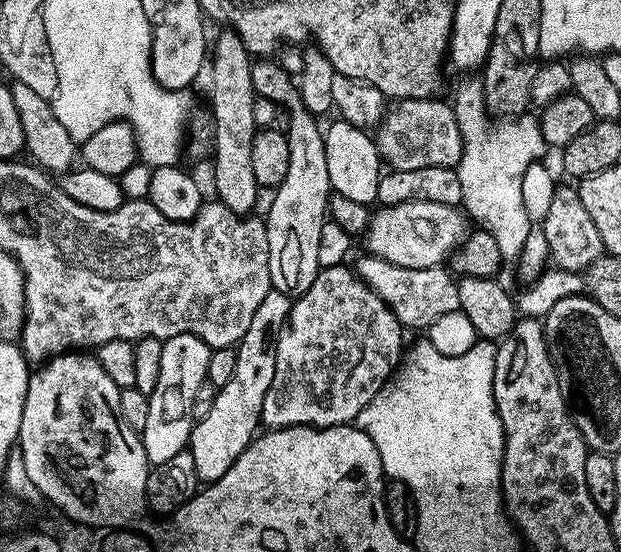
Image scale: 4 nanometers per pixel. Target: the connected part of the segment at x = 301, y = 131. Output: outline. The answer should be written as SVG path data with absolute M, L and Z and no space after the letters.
M259 57L251 66L253 89L256 96L271 99L279 109L287 112L291 124L286 131L289 141L289 170L285 181L274 188L271 204L267 207L265 222L269 237L269 277L274 290L298 297L313 285L320 273L317 261L317 241L321 238L321 225L329 211L333 194L329 181L329 161L325 161L325 131L318 127L316 116L305 109L299 84L274 58Z

